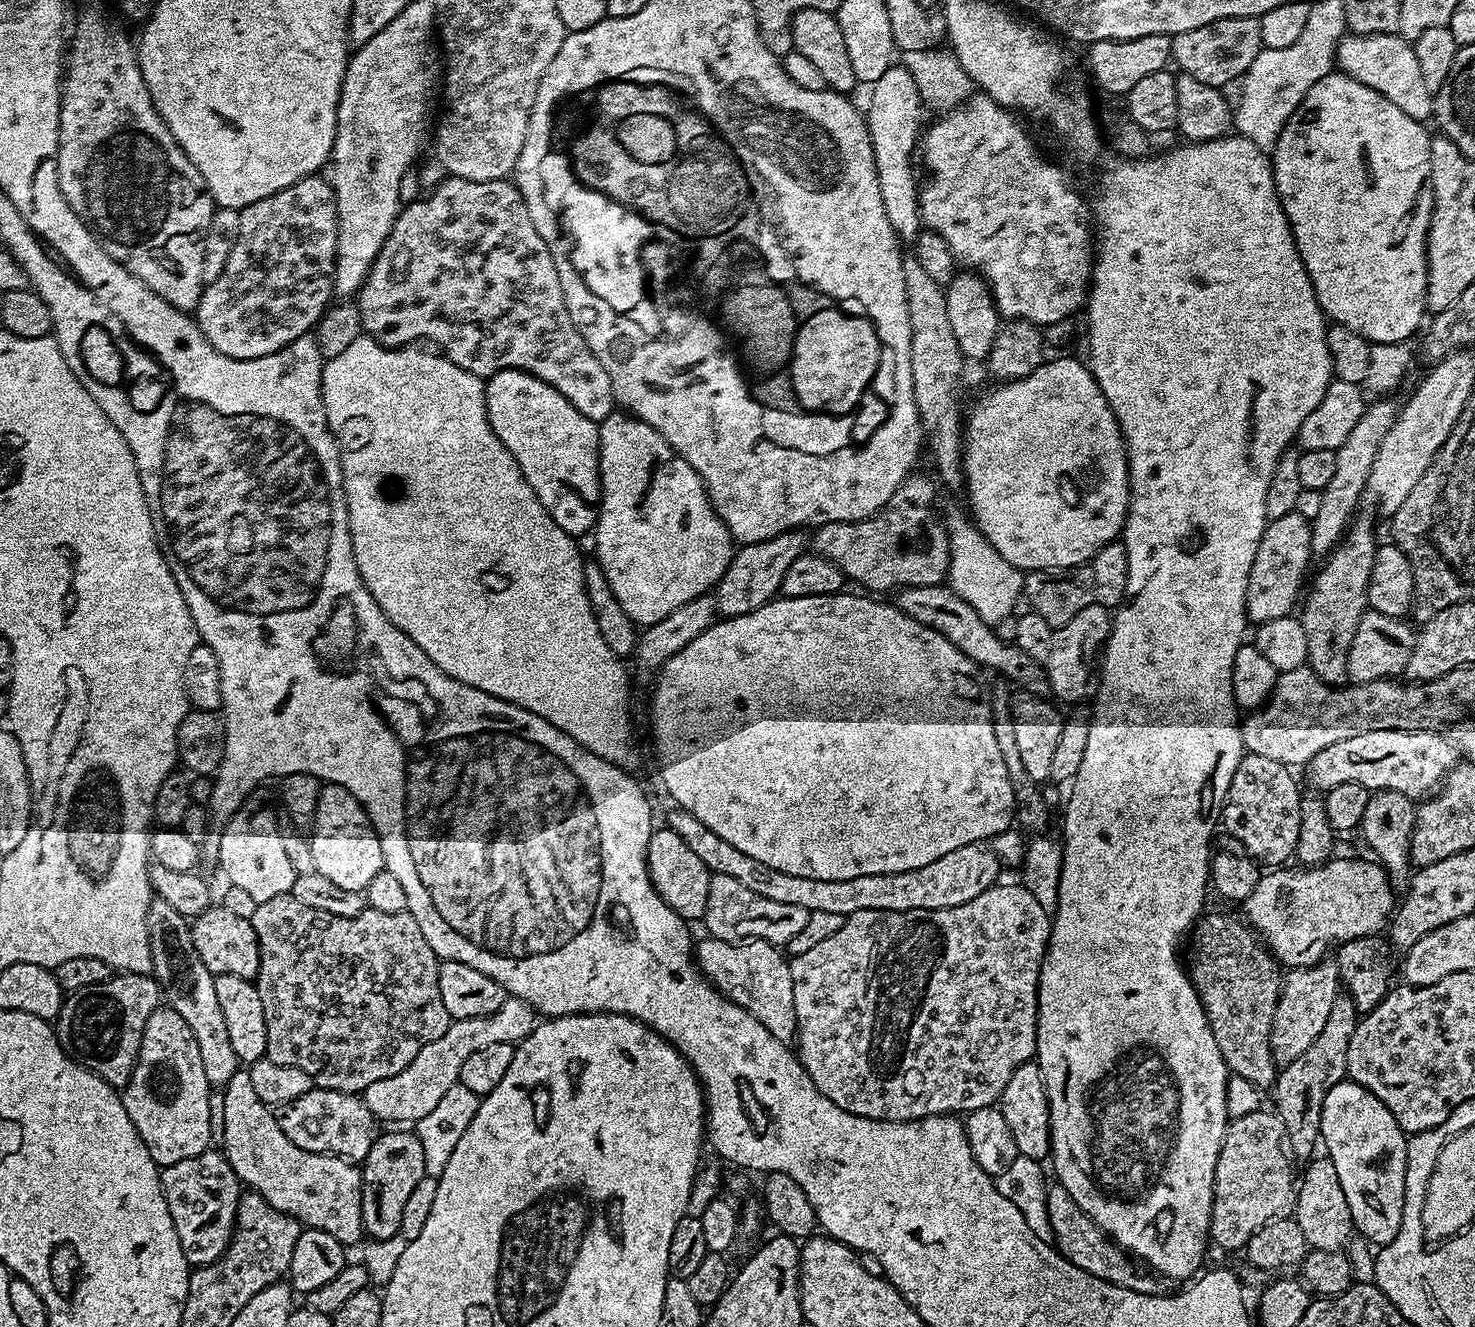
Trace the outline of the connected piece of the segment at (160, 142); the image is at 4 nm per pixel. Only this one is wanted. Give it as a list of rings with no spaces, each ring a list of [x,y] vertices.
[[[88,12],[77,22],[70,44],[71,40],[72,49],[69,52],[67,49],[67,68],[62,76],[60,149],[56,155],[62,194],[110,258],[126,266],[134,278],[150,286],[150,290],[170,302],[170,306],[191,313],[204,293],[204,235],[214,211],[206,182],[158,114],[140,73],[138,48],[133,37],[131,40],[102,13]]]

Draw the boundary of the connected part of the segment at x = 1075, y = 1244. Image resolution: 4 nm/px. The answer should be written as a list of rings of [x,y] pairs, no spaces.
[[[1058,1182],[1053,1183],[1048,1189],[1048,1217],[1050,1218],[1050,1226],[1052,1227],[1054,1247],[1064,1255],[1071,1267],[1078,1270],[1086,1270],[1086,1274],[1094,1274],[1094,1278],[1108,1280],[1111,1284],[1117,1284],[1135,1292],[1156,1294],[1161,1291],[1161,1281],[1147,1271],[1144,1271],[1145,1273],[1139,1272],[1136,1269],[1138,1267],[1137,1261],[1129,1253],[1125,1252],[1123,1248],[1119,1248],[1081,1210],[1078,1202],[1074,1202],[1074,1198],[1070,1198],[1068,1191]]]

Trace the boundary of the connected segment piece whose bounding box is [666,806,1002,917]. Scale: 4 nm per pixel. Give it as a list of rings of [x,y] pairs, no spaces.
[[[672,806],[668,812],[667,827],[674,830],[674,834],[678,834],[678,838],[682,838],[682,842],[686,842],[686,846],[690,846],[690,850],[694,850],[694,854],[698,854],[698,858],[702,858],[704,865],[708,867],[708,871],[715,874],[730,874],[730,878],[738,878],[738,882],[742,882],[742,886],[746,886],[750,890],[754,890],[754,894],[762,894],[762,898],[771,898],[773,902],[786,902],[789,906],[802,906],[802,910],[807,912],[817,912],[818,910],[826,911],[830,914],[842,914],[849,916],[858,910],[898,910],[905,912],[906,910],[946,910],[950,906],[962,906],[962,902],[970,902],[970,898],[978,898],[978,894],[982,894],[986,889],[991,888],[993,884],[1001,879],[1000,868],[1001,861],[987,847],[980,844],[967,844],[958,850],[950,850],[950,854],[942,854],[942,858],[934,858],[934,862],[930,862],[930,866],[918,866],[918,870],[906,870],[905,872],[895,872],[894,874],[862,874],[858,878],[846,878],[845,880],[819,880],[818,878],[798,878],[798,874],[782,874],[782,870],[774,870],[767,868],[762,862],[758,862],[754,858],[750,858],[750,854],[742,854],[742,850],[738,850],[738,846],[730,846],[722,838],[718,838],[718,834],[714,834],[714,830],[710,830],[706,826],[702,826],[702,822],[698,822],[698,818],[694,818],[694,814],[687,812],[685,808]]]

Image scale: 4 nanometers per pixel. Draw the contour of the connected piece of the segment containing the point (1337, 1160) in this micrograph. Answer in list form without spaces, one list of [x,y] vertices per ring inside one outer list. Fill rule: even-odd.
[[[1345,1078],[1326,1094],[1322,1104],[1320,1140],[1326,1151],[1327,1159],[1334,1162],[1334,1170],[1338,1170],[1338,1182],[1342,1182],[1342,1190],[1346,1194],[1346,1202],[1350,1206],[1352,1226],[1375,1246],[1383,1246],[1391,1242],[1394,1234],[1402,1226],[1402,1206],[1406,1190],[1406,1150],[1408,1136],[1398,1126],[1394,1114],[1386,1110],[1386,1106],[1370,1090],[1361,1084],[1353,1084]]]

